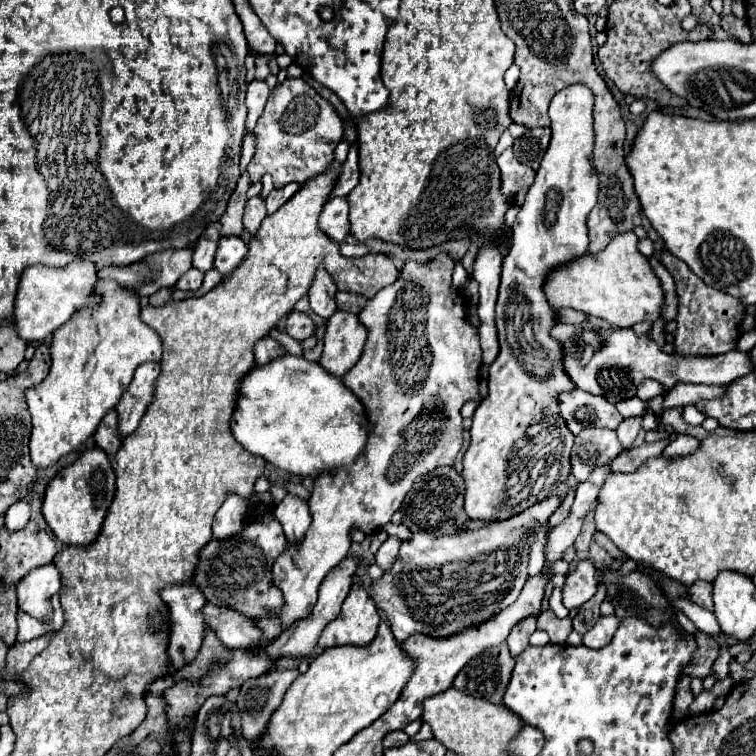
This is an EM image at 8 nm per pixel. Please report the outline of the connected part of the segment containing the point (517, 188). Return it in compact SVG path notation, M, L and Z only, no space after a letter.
M512 150L502 152L502 156L498 158L498 166L500 166L502 196L506 196L510 204L522 206L528 188L534 184L536 172L530 170L530 166L524 166L522 162L518 162Z

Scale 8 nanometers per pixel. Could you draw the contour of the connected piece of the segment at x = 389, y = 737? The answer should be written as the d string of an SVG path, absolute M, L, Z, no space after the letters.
M394 730L394 732L386 734L386 738L384 738L384 748L400 746L400 744L404 744L406 740L410 740L410 738L406 736L406 732L402 732L402 730Z

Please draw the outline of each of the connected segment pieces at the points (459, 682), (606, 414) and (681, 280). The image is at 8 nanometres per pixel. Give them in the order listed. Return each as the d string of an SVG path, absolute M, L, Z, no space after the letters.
M500 644L472 658L470 664L464 666L456 676L454 688L474 698L486 698L488 702L502 704L502 696L510 682L512 670L514 658L510 656L508 646Z
M578 388L574 392L560 394L558 400L560 400L562 418L566 420L574 436L586 430L586 426L616 430L624 420L622 414L618 414L616 406L610 404L606 398L586 394L584 390Z
M666 250L662 254L662 264L668 268L668 272L676 280L676 292L680 298L678 306L678 328L674 332L674 352L676 354L704 354L704 356L716 356L734 350L736 338L738 338L738 324L744 318L744 306L738 302L738 298L724 294L720 290L714 290L712 286L706 286L684 262L670 256Z

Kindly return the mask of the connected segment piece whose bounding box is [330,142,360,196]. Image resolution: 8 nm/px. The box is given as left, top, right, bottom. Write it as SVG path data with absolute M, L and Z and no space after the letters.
M354 142L350 146L348 158L346 158L346 162L342 166L342 174L336 180L336 186L334 186L330 196L348 196L356 188L358 176L360 176L360 170L358 170L358 142Z

